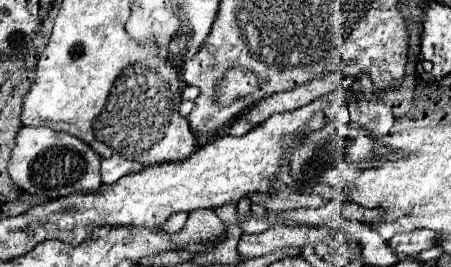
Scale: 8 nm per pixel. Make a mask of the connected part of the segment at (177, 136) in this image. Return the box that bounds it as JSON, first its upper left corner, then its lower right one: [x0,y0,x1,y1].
[156,110,196,164]

